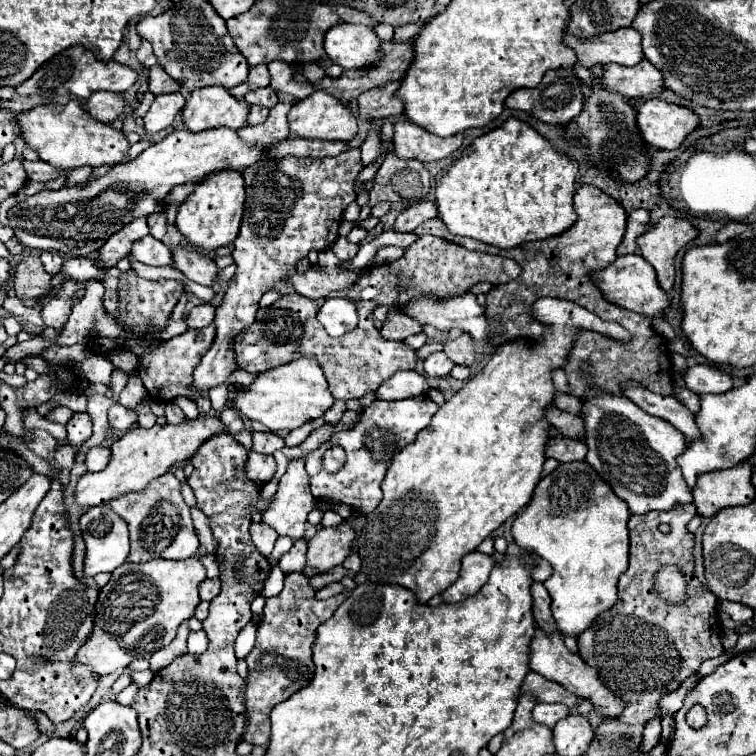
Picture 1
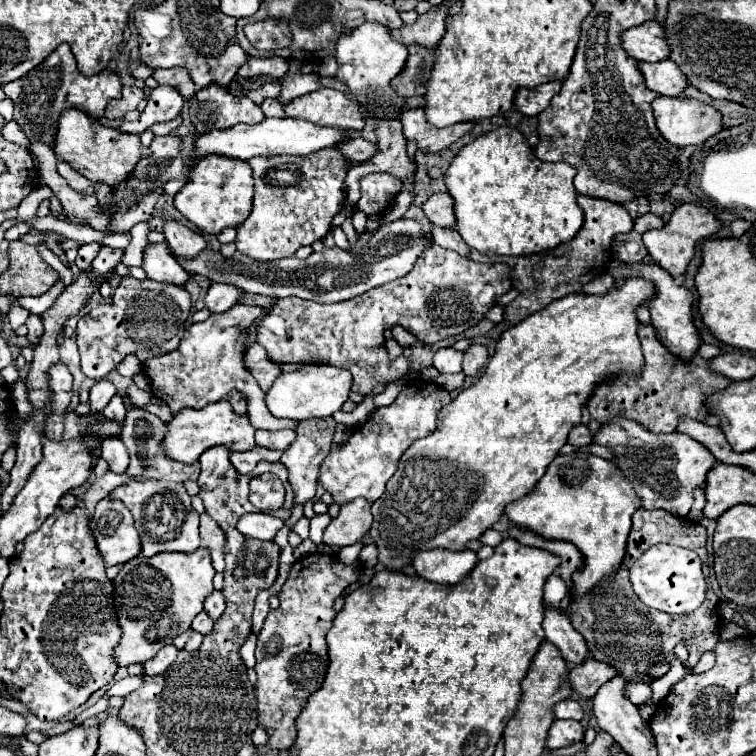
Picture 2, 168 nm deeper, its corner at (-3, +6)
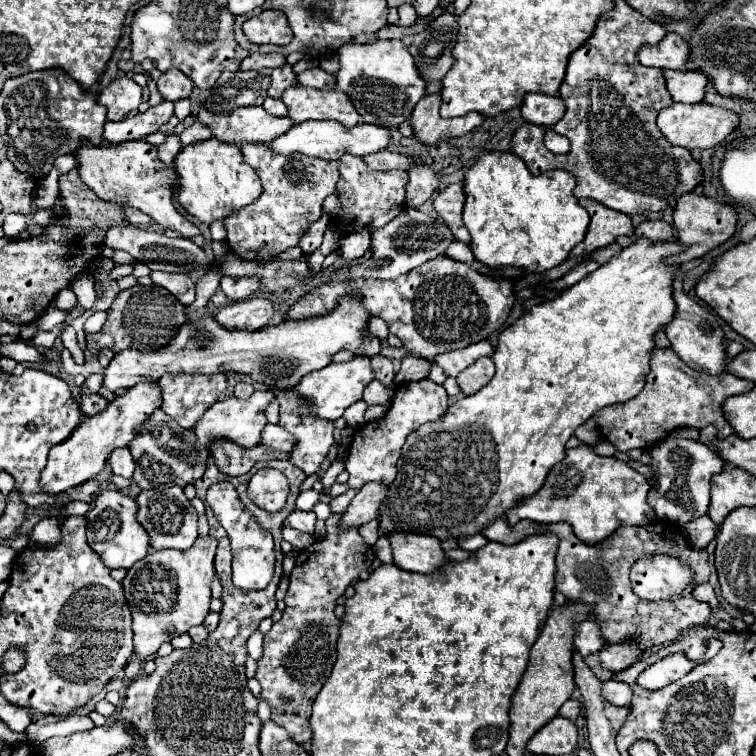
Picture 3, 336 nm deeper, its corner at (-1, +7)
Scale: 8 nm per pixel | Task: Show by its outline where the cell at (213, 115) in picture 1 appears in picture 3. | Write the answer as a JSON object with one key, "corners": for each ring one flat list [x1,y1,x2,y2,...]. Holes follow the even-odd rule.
{"corners":[[204,106,198,112,198,120,208,124,214,138,232,144,244,142,270,142,286,134,296,122,288,116,272,116,262,106,240,108,232,116,212,116]]}

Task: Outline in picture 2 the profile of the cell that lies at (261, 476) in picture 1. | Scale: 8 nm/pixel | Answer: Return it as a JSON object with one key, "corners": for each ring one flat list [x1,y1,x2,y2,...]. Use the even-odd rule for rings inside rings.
{"corners":[[254,447,250,451,244,451,244,453,234,453,230,455,230,461,236,465,238,473,252,473,252,469,260,463,260,461,280,461,280,451,274,451,274,449,266,449,266,447]]}

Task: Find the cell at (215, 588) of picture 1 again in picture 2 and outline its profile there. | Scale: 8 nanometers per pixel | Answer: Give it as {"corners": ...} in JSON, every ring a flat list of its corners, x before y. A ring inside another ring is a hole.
{"corners":[[214,589,208,597,206,597,206,603,204,603,204,609,210,613,210,617,216,621,222,611,226,607,226,601,224,601,224,593,220,589]]}

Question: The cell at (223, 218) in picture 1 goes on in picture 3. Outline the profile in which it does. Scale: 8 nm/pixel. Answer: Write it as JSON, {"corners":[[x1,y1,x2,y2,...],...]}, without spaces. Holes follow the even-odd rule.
{"corners":[[216,138,194,142,178,152,178,156,174,158,174,166,180,174,176,194,178,202,190,216,206,224,224,220,224,216,230,216,246,204,252,204,262,194,258,174,250,168,250,164,246,164,236,144,220,142]]}

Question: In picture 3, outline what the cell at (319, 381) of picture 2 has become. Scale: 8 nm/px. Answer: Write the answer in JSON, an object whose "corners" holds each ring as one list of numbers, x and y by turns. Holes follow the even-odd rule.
{"corners":[[354,358,350,362,330,364,328,368,322,368,320,372,310,372,308,376,304,376,304,380,294,390,314,402,316,416,326,418,326,420,336,420,344,414,344,410,348,406,362,400,362,392,372,380,374,380,374,370,372,370,370,360,368,358]]}

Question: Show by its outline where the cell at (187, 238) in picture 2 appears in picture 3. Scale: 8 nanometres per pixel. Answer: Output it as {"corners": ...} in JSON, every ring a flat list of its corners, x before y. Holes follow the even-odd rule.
{"corners":[[140,140,140,142,128,142,128,144,112,144,106,148,92,148,90,144,82,144,80,152,76,152,76,158,80,162,80,176,82,182,100,198,106,202,122,204,138,208,140,212,152,216,158,226,178,230,184,234,184,238,190,238,194,234,200,234,198,228,186,220,174,206,174,194,178,184,178,174,174,168,168,168,160,158,158,150]]}

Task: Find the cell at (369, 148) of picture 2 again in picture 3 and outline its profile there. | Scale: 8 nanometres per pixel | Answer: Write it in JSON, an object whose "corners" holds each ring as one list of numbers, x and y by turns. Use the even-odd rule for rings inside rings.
{"corners":[[390,150,366,156,364,162,372,170,410,170,414,166,414,158,400,152,390,152]]}

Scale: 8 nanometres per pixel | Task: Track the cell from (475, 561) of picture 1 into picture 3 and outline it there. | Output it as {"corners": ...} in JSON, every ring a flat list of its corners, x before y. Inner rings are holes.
{"corners":[[390,532,386,536,390,540,394,564,402,570,426,574,446,562,444,550,434,536,414,532]]}

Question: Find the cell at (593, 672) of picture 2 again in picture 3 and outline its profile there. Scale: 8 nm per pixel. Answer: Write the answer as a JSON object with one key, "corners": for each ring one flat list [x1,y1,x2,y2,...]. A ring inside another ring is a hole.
{"corners":[[624,640,624,642,618,642,618,644,610,644,610,650,604,648,598,656,600,656,600,662,606,670,610,672,620,672,620,670,626,670,630,664,634,664,646,650,640,648,638,644,634,644,634,640]]}

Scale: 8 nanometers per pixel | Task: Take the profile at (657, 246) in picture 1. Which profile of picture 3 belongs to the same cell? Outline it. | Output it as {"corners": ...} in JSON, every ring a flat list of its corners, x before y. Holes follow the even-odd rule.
{"corners":[[694,192,682,194,678,198,676,208,674,208,674,228,678,230,678,242,684,246,684,252,676,254,676,256,670,256,668,262,684,264,684,262,690,262,694,258,704,256,712,248,730,240,736,234,736,224,738,224,738,212,732,206,722,204,714,198,698,196]]}

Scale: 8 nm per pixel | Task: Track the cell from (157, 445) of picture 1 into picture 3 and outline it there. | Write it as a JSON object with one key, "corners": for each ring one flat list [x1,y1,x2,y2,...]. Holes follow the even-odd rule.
{"corners":[[270,390,254,392,248,400,240,400,234,396,218,400,216,404,212,404,212,408,208,408,208,412,194,426,194,432,200,440,200,444,210,446,212,440,216,440,216,438,228,438,228,440,232,440,244,448,252,448,252,446,260,444,260,434,262,434,264,426,268,424,264,412,272,400,274,400,274,394]]}

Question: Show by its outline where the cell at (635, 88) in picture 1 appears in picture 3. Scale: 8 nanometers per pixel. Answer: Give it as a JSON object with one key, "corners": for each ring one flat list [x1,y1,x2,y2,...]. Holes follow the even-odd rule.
{"corners":[[664,70,664,78,666,78,668,92,672,94,674,102,682,102,682,104,704,102,708,78,702,72,694,72,694,70,688,70,688,72]]}

